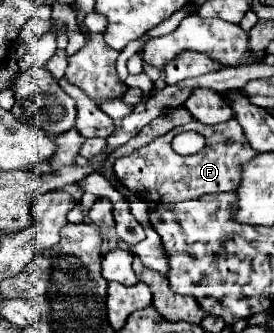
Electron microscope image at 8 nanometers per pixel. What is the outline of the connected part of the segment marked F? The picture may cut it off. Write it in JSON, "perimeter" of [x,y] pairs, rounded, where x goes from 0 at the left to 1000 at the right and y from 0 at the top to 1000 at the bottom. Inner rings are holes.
{"perimeter":[[[836,357],[807,375],[734,375],[726,363],[697,363],[661,387],[639,381],[617,399],[573,411],[544,435],[485,453],[464,471],[420,483],[420,532],[442,556],[485,574],[515,604],[536,610],[646,610],[723,598],[755,580],[807,580],[807,574],[858,574],[880,556],[880,495],[938,471],[938,453],[894,423],[887,387],[858,357]],[[661,393],[719,393],[755,411],[755,435],[719,465],[661,471],[624,447],[624,417]],[[821,417],[850,417],[850,435],[821,435]]]}

